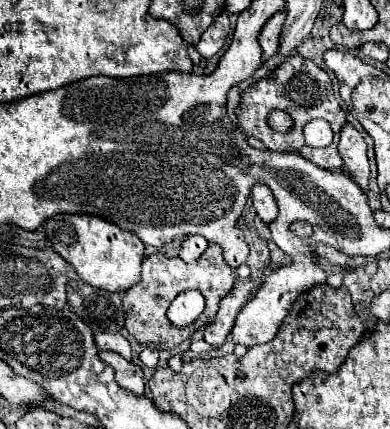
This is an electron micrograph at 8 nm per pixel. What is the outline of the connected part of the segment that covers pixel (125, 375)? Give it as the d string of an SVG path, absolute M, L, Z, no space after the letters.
M99 352L99 358L115 370L115 382L121 388L125 388L133 394L139 394L139 396L143 394L143 386L145 386L143 384L143 372L137 364L127 362L125 358L121 358L115 352Z

